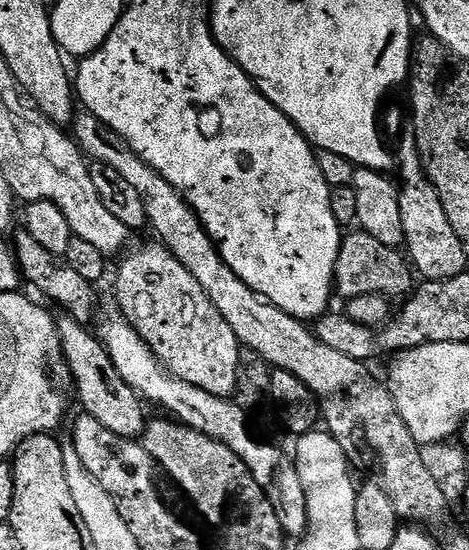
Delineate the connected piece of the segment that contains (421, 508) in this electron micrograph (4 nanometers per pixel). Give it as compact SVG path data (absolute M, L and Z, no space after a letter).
M82 110L71 124L71 135L77 146L81 148L82 155L98 163L111 165L111 169L115 169L119 177L123 177L123 181L128 181L139 192L148 226L150 228L153 226L154 233L161 238L158 240L177 258L179 265L183 265L183 269L187 269L187 273L191 273L191 277L195 277L195 281L203 285L203 293L207 293L207 297L211 297L211 305L215 305L215 309L223 313L223 321L231 325L242 348L259 353L259 357L263 357L263 361L267 361L270 368L291 373L312 391L314 399L319 401L319 415L324 426L333 435L335 441L343 447L343 453L346 454L350 464L357 471L358 469L369 471L368 478L379 484L387 493L387 497L391 497L391 505L395 505L398 520L409 525L434 523L437 527L443 526L445 510L448 509L450 500L439 489L438 482L430 476L430 471L423 465L420 457L421 448L411 437L403 417L399 417L399 409L393 398L389 396L388 386L382 380L380 383L368 371L370 368L366 364L323 345L310 328L309 331L305 328L308 326L302 320L283 313L283 309L271 305L259 292L253 291L243 281L239 281L239 277L235 277L227 261L223 261L223 257L217 252L217 244L205 232L205 226L189 208L184 197L152 165L143 161L143 157L139 157L139 153L135 153L135 149L131 149L131 145L123 141L123 137L119 137L115 129L111 129L111 125L103 125L99 117L95 117L90 111Z

